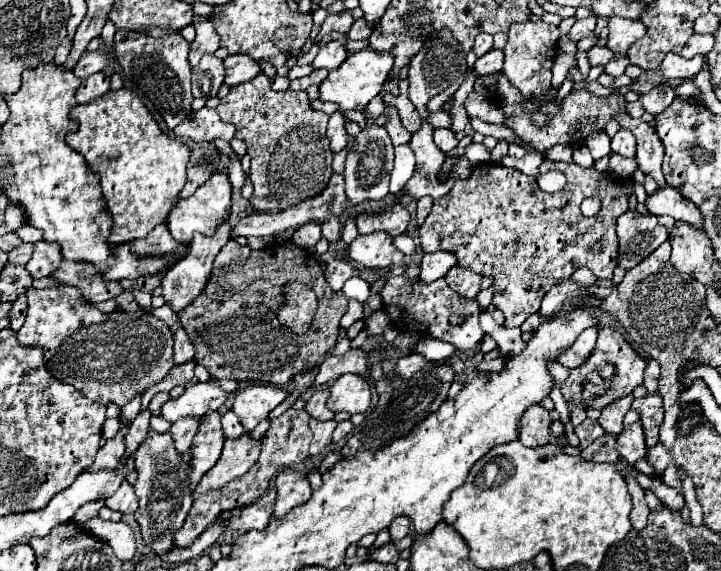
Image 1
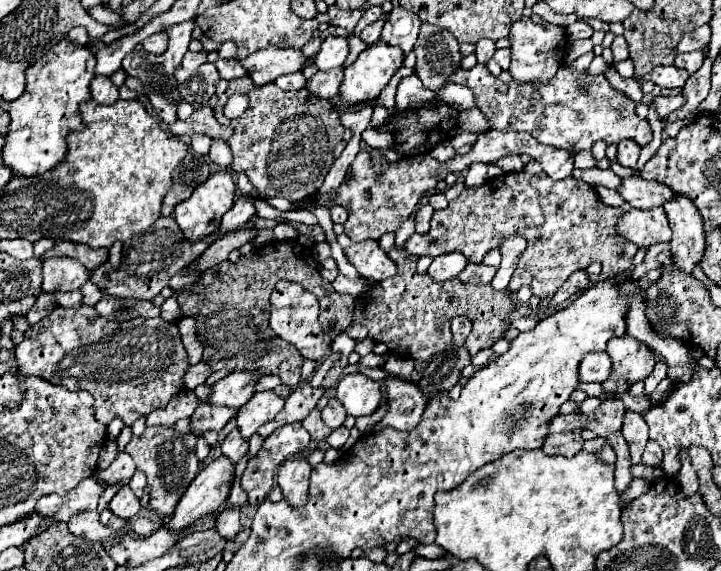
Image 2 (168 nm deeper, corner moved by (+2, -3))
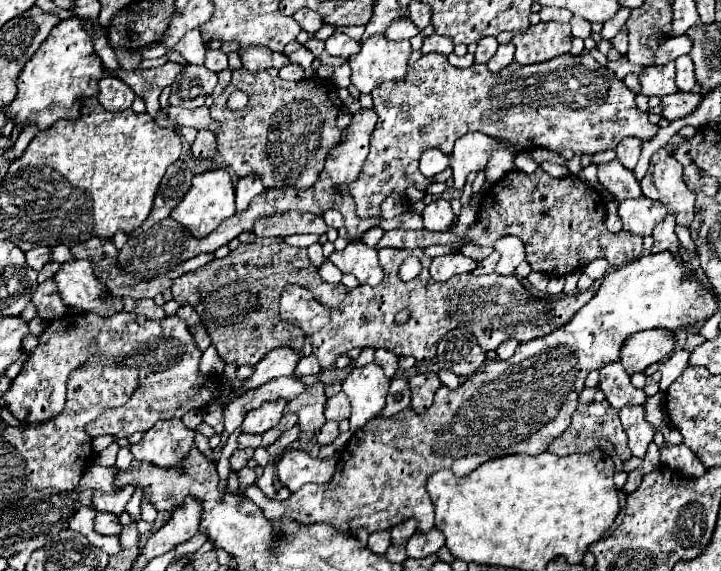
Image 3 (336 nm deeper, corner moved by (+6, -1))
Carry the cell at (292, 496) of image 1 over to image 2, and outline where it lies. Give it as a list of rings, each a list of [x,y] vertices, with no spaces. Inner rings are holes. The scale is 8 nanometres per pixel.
[[[305,459],[285,461],[279,467],[277,483],[283,491],[285,501],[295,509],[303,507],[309,497],[309,475],[311,475],[311,465]]]

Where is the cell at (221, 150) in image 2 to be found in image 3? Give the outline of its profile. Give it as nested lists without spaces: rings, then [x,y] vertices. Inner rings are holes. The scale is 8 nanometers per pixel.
[[[199,131],[197,139],[191,145],[191,153],[199,159],[209,159],[215,153],[215,133],[211,131]]]

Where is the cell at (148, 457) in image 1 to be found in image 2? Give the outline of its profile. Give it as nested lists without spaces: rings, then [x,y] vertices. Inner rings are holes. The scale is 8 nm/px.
[[[147,427],[143,435],[133,437],[125,451],[133,457],[139,471],[147,475],[149,485],[149,505],[147,509],[155,511],[161,523],[165,523],[173,515],[173,507],[177,507],[177,501],[183,497],[185,489],[193,481],[193,477],[199,471],[199,461],[195,457],[195,441],[191,433],[179,435],[171,427]]]

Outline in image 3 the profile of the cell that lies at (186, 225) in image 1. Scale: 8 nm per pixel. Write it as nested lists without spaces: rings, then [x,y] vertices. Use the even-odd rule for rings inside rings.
[[[213,169],[213,171],[205,171],[193,177],[191,189],[181,199],[181,203],[173,209],[171,217],[179,221],[181,225],[185,225],[193,233],[193,237],[201,239],[209,235],[211,231],[215,231],[233,213],[235,213],[235,187],[233,187],[231,175],[225,169]]]

